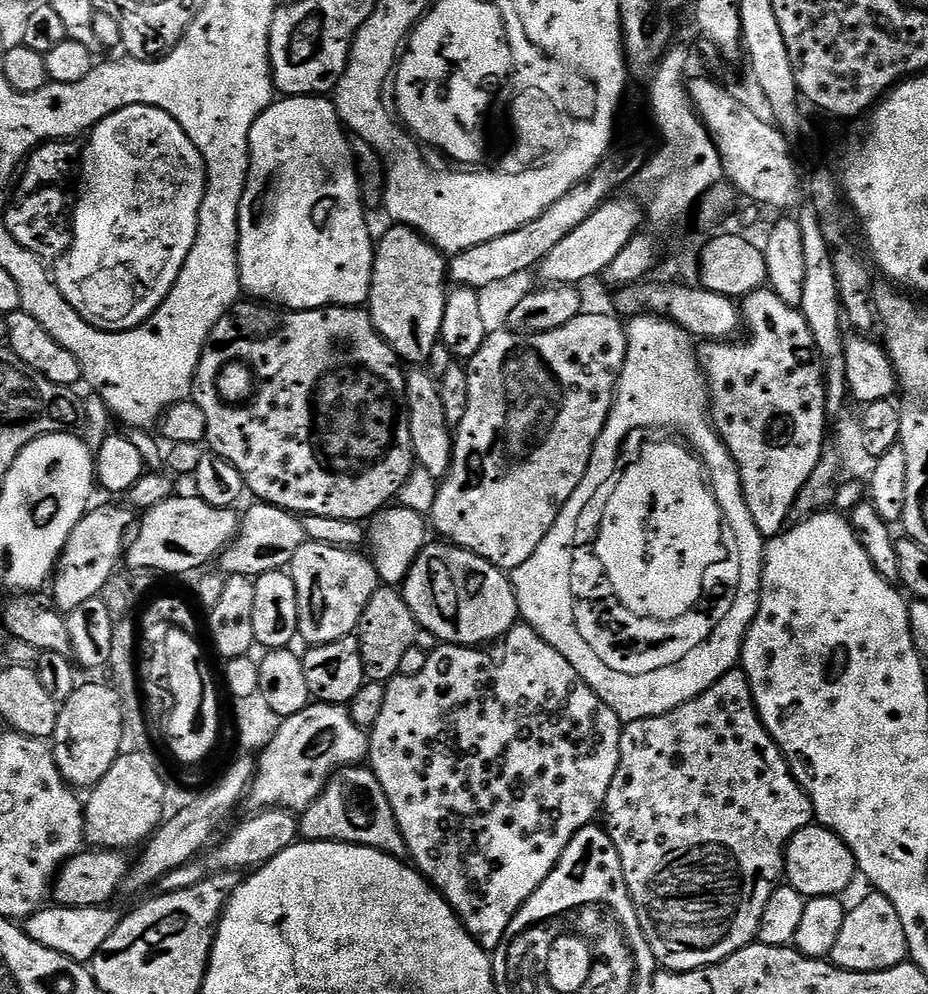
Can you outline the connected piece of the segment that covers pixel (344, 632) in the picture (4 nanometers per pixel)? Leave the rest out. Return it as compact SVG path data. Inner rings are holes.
M305 542L294 554L290 565L290 575L294 582L294 590L298 590L298 633L305 645L315 646L338 642L342 638L353 635L359 629L360 619L370 602L370 598L381 587L381 580L375 567L367 555L359 556L359 551L351 547L336 548L334 545Z

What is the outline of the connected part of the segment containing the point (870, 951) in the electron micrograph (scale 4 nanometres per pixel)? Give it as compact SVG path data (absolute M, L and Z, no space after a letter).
M871 894L861 904L847 909L838 942L834 942L830 953L831 963L846 970L886 970L908 960L906 930L902 930L902 921L898 919L898 910L885 896Z

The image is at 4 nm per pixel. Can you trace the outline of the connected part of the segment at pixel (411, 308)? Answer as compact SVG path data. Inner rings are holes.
M390 228L392 229L381 240L379 237L374 248L376 257L372 263L372 285L366 310L371 314L380 337L393 348L405 365L424 366L430 358L430 350L434 350L434 346L441 343L440 331L446 297L446 256L412 228Z

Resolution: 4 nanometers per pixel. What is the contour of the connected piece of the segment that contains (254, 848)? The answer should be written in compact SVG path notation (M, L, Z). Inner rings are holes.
M265 808L251 813L249 820L244 820L216 849L205 851L195 860L190 860L180 868L175 868L170 874L160 879L158 885L161 893L186 890L208 876L218 872L240 872L255 870L260 865L273 860L282 850L286 850L298 840L298 820L293 813L285 812L283 808ZM213 851L213 852L212 852Z

